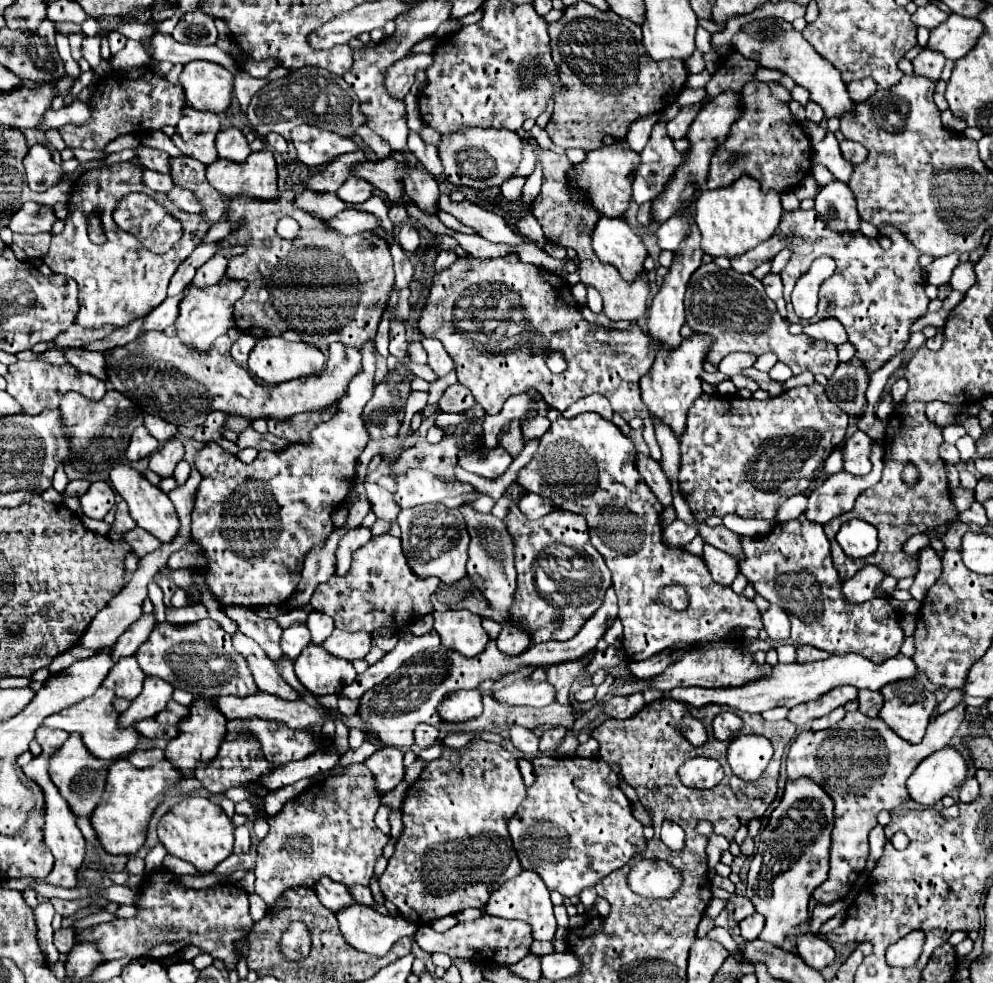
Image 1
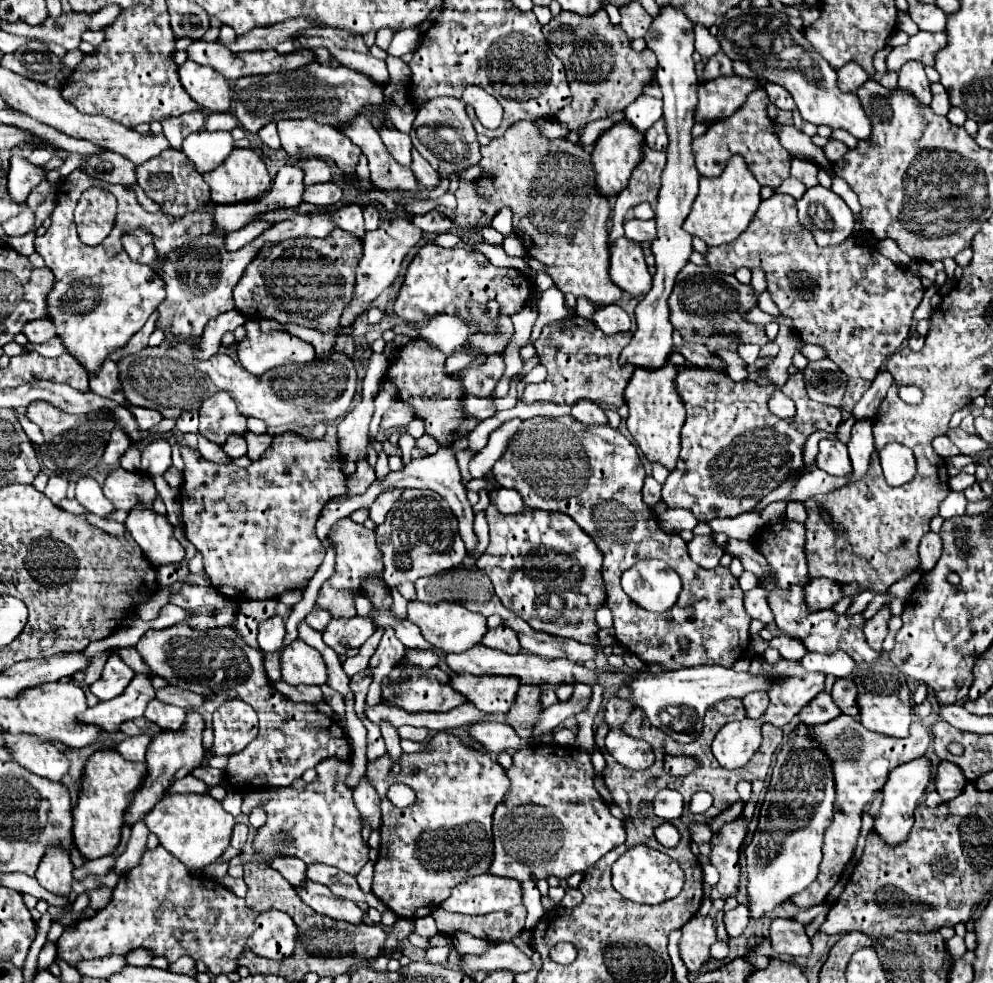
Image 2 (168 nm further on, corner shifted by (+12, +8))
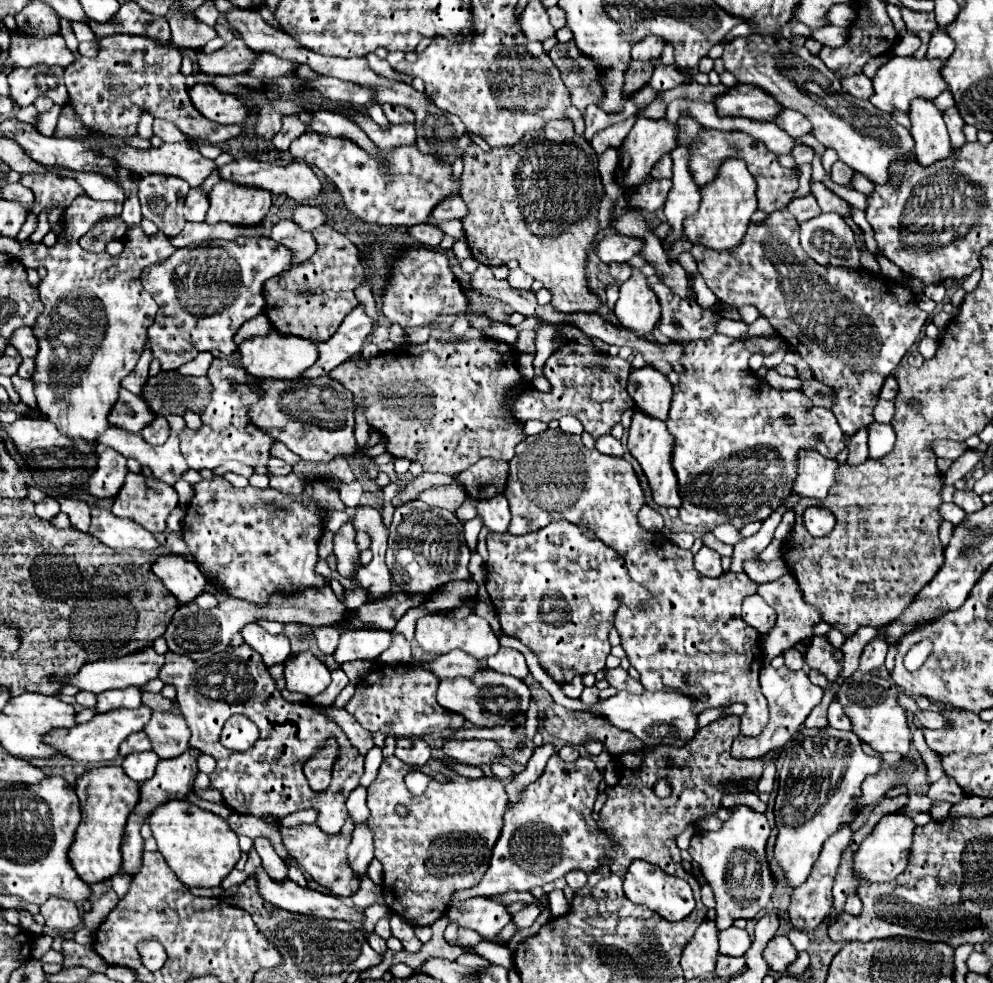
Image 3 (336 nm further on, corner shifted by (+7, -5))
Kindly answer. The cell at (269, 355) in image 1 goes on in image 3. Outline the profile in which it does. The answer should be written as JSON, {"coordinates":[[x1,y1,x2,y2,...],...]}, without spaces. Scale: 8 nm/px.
{"coordinates":[[272,330,268,336,256,336,256,338,244,340,238,352,240,352,240,362,244,370,254,378,282,378,282,380,298,378,318,360,318,350,310,340,298,338,298,336,284,338,276,330]]}

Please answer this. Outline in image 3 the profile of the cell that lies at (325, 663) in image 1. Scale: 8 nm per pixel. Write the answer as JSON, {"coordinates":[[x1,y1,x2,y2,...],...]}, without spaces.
{"coordinates":[[300,652,298,656,290,656,286,660,284,678,286,678,286,688,288,690,300,692,300,694,306,694,308,698,312,698,312,696,316,696,316,694,320,694,320,692,324,692,328,688,328,684,330,684,330,670,312,652]]}

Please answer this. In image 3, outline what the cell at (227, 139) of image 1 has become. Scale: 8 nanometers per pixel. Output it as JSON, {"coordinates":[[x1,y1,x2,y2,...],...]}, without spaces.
{"coordinates":[[200,186,190,188,186,196,186,206,184,206,184,216,190,222,202,222,208,210,208,192,204,192]]}

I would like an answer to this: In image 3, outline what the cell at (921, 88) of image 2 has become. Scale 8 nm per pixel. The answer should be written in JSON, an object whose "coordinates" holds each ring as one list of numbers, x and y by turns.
{"coordinates":[[914,100,908,112,912,128,910,134,916,142,914,152,918,162,924,166,934,164,936,160,948,158,950,140,948,130,942,120,942,112,930,100]]}

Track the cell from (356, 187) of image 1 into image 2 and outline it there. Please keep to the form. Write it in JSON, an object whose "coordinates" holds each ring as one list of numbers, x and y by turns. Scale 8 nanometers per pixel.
{"coordinates":[[317,183,315,187,307,187,303,191,303,203,309,205,335,205,343,197,343,189,337,183]]}

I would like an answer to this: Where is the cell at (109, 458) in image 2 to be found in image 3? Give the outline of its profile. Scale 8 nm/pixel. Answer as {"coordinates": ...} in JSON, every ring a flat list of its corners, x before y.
{"coordinates":[[106,448,104,452,100,452,96,472,88,480,88,492,96,498,116,496,116,492,124,484,126,474,128,474,126,458,120,456,116,450]]}

